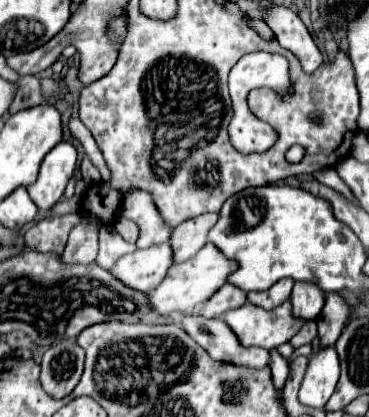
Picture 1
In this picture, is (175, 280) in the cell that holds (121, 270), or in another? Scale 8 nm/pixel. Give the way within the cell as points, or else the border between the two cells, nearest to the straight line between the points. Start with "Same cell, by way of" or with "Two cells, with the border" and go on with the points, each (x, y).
Two cells, with the border (148, 293), (155, 290), (163, 282), (169, 268), (174, 263)

